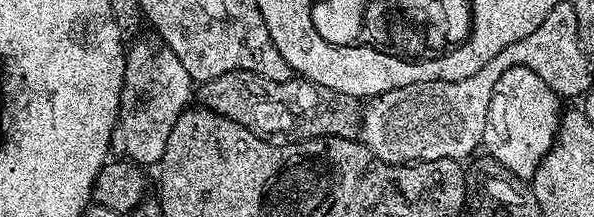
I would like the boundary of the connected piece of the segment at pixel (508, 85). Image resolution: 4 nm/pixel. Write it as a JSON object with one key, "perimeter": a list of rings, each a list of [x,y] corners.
{"perimeter":[[[514,66],[497,80],[493,96],[489,100],[489,116],[485,124],[482,145],[486,153],[496,158],[509,172],[518,178],[529,180],[552,146],[559,132],[561,117],[560,95],[545,80],[524,66]]]}

